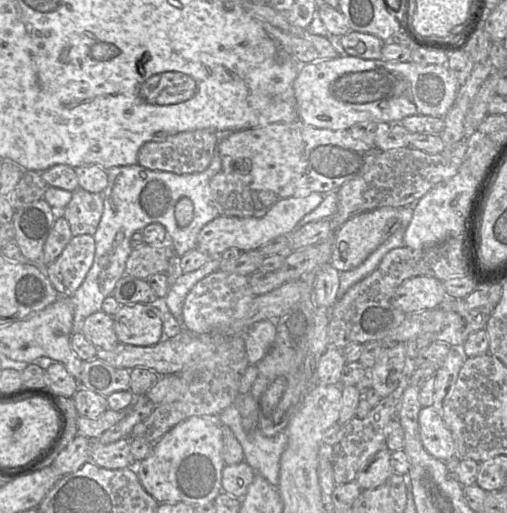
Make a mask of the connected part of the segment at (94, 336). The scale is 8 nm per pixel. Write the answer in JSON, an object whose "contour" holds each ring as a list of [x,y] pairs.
{"contour":[[[102,310],[85,319],[81,332],[97,349],[111,350],[119,343],[112,316]]]}

